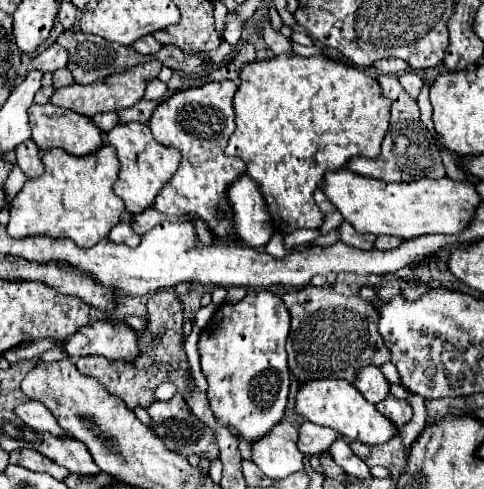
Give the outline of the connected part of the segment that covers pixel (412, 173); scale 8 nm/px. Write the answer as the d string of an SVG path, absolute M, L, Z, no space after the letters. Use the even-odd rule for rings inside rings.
M380 74L378 82L382 86L382 94L388 100L392 100L390 130L388 130L388 134L382 142L382 154L374 160L352 158L352 162L348 162L348 168L352 172L360 174L360 176L376 178L376 180L382 180L382 182L410 182L410 180L416 180L416 178L444 178L446 168L444 168L444 162L442 162L442 156L440 156L438 142L432 138L428 128L420 120L416 100L410 98L404 92L404 88L400 86L396 76Z

